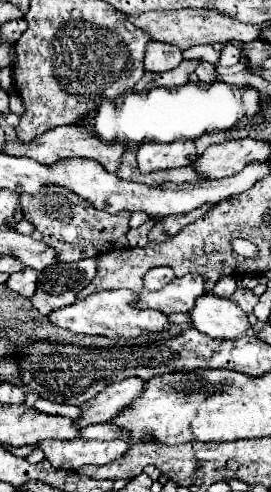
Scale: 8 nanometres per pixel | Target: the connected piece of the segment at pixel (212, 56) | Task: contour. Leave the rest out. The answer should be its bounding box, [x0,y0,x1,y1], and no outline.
[182,45,220,66]

